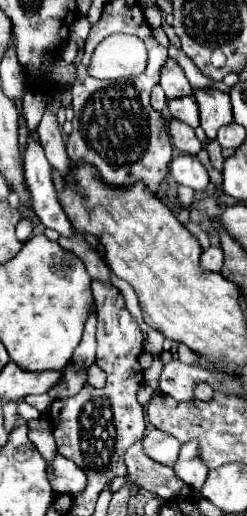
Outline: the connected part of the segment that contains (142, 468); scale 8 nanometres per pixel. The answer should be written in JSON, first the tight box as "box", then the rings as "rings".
{"box":[125,441,185,499],"rings":[[[141,441],[127,449],[125,463],[129,469],[129,479],[137,483],[141,489],[155,493],[157,497],[171,499],[185,487],[185,483],[175,475],[171,467],[159,465],[143,453]]]}

